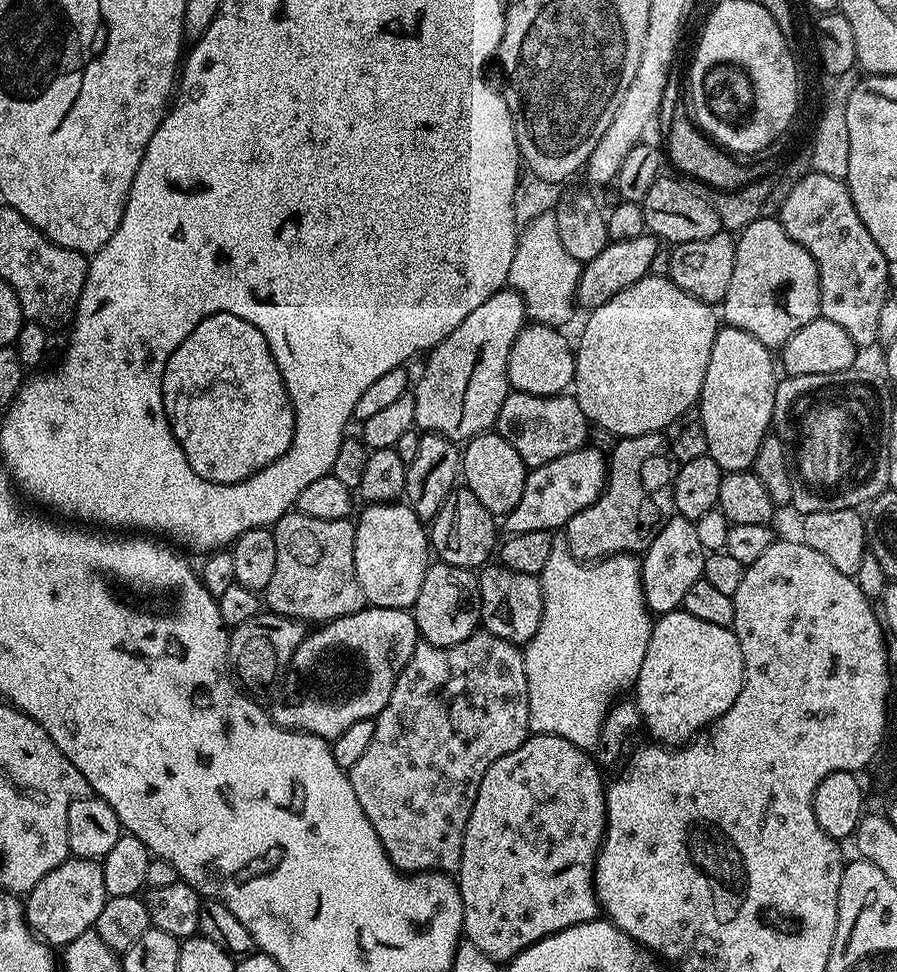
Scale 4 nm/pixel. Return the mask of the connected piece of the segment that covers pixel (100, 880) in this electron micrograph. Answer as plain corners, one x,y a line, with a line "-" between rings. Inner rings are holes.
79,858
63,860
57,868
50,870
50,874
46,874
46,878
42,878
26,896
28,926
33,933
49,946
63,946
93,931
98,914
102,914
102,906
106,906
109,898
103,870
100,860

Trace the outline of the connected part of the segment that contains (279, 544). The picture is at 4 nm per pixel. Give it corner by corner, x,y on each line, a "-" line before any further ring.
293,510
274,525
272,533
276,547
274,578
270,578
270,586
262,594
267,611
301,622
313,620
313,625
320,626
365,607
354,570
356,526
351,519
326,522

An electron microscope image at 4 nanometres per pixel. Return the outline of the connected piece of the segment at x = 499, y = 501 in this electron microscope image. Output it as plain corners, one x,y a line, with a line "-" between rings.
489,430
467,441
462,448
462,480
468,489
497,518
507,516
522,498
522,490
526,486
529,467
522,462
518,450
510,446
506,437
495,430

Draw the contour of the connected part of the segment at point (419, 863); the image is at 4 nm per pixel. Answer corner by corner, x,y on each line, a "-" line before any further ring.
478,630
473,636
462,641
461,644
455,644
449,648
439,648
423,642
417,643
414,654
398,674
396,685
390,694
390,702
386,702
386,706
380,711
380,715
375,717
374,739
370,742
366,754
362,754
362,758
358,758
358,762
354,762
354,766
347,769
348,781
354,786
354,794
358,797
358,806
362,806
366,818
370,818
370,826
374,826
390,862
398,871
405,874
418,872
447,872
452,874
459,869
466,822
472,813
482,778
486,774
486,770
490,770
490,766
494,762
498,762
498,758
518,750
518,746
522,746
528,739
530,735
529,718
530,706
528,705
526,666
524,665
523,651
517,645
506,642
502,638
483,630

